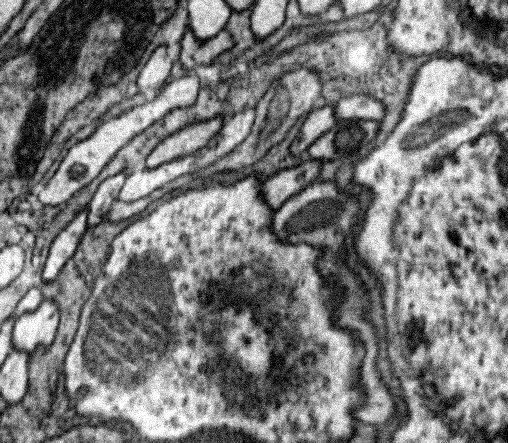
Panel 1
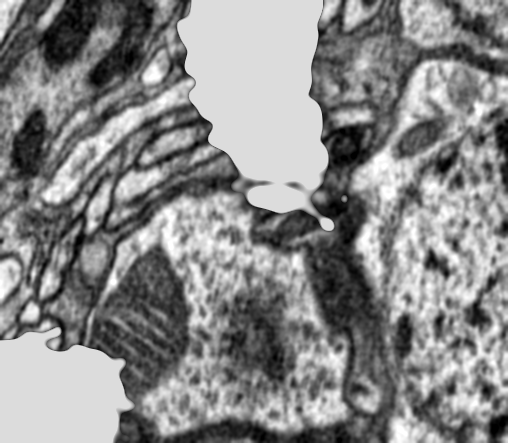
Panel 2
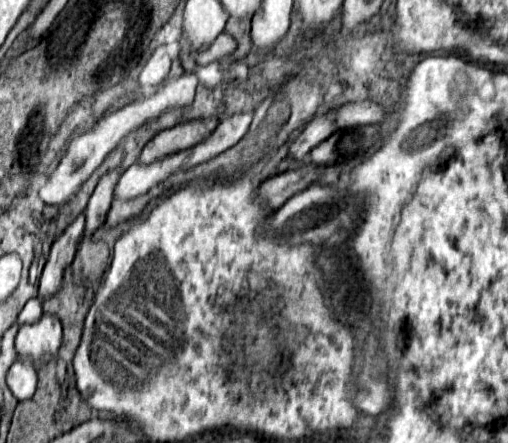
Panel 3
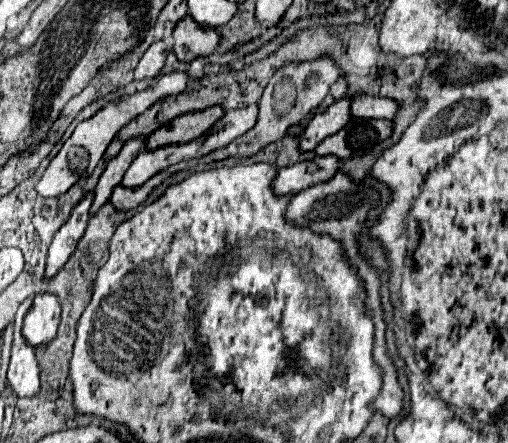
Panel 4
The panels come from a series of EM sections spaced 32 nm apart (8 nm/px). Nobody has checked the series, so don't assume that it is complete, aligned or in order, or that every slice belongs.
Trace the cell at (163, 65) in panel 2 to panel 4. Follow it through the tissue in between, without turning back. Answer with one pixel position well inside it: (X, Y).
(153, 62)

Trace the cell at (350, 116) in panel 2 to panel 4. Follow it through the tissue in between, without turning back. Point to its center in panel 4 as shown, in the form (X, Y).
(362, 107)

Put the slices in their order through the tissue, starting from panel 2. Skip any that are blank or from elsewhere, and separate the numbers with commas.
2, 3, 1, 4

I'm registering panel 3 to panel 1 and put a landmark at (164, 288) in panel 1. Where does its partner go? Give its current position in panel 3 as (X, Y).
(171, 292)

